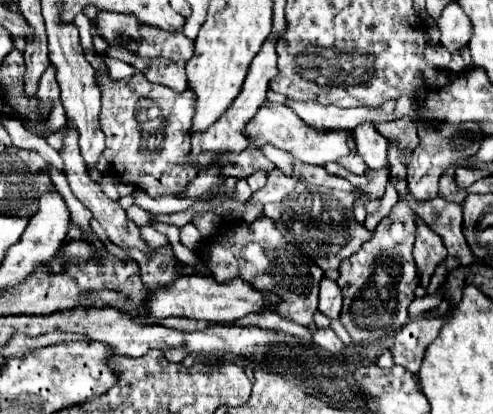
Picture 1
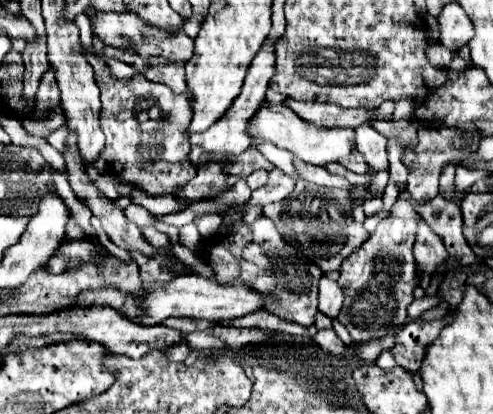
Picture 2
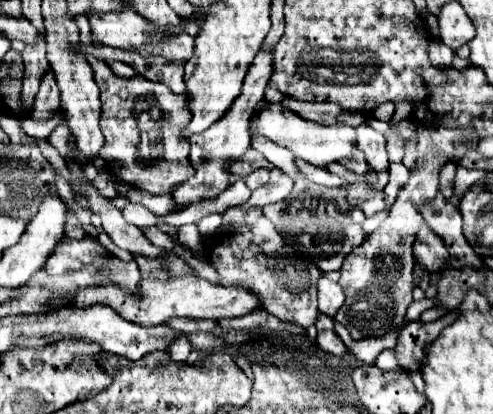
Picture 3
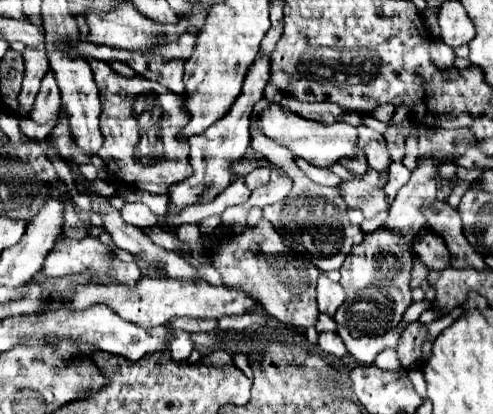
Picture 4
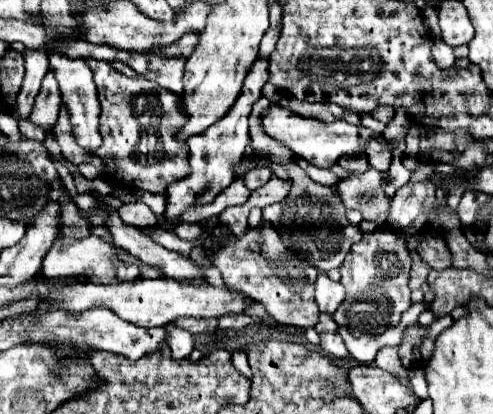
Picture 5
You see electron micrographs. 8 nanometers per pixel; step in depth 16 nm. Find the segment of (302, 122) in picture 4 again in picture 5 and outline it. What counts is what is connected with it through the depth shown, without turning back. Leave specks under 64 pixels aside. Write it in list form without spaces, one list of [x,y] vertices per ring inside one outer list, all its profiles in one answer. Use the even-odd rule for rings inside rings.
[[[270,104],[268,110],[262,114],[260,126],[262,126],[264,134],[268,134],[276,142],[288,146],[294,152],[294,156],[298,156],[314,166],[320,166],[320,168],[330,168],[342,156],[354,156],[358,150],[362,150],[360,138],[358,138],[358,126],[348,124],[346,120],[334,120],[330,124],[318,122],[318,120],[308,120],[278,104]]]

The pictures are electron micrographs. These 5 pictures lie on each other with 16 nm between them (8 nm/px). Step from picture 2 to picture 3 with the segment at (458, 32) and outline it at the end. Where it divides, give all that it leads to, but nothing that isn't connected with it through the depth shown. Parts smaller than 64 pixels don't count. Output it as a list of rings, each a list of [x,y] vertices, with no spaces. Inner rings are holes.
[[[458,2],[444,4],[438,16],[438,24],[440,24],[440,42],[452,50],[464,46],[474,36],[472,22],[468,20],[466,12],[460,8]]]

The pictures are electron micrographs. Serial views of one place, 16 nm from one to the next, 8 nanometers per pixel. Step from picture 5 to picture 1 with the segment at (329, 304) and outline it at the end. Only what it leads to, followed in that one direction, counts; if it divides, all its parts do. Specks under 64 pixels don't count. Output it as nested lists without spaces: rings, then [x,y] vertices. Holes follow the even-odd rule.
[[[324,278],[320,282],[320,304],[318,304],[318,310],[322,314],[326,314],[328,318],[338,318],[340,316],[340,310],[342,310],[342,292],[340,292],[340,286],[330,280],[330,278]]]

